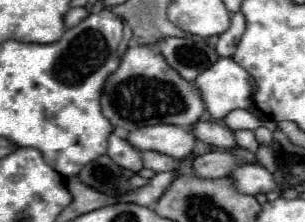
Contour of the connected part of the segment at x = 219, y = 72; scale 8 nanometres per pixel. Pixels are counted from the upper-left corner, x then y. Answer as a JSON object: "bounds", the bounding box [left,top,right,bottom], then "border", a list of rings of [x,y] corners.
{"bounds":[193,58,255,120],"border":[[[219,58],[211,68],[203,70],[193,84],[199,88],[213,120],[223,120],[231,110],[253,106],[255,82],[233,58]]]}

